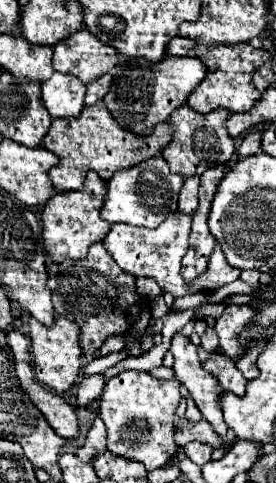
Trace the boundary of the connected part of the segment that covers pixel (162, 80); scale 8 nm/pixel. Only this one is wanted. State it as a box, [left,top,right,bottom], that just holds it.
[103,57,205,135]

